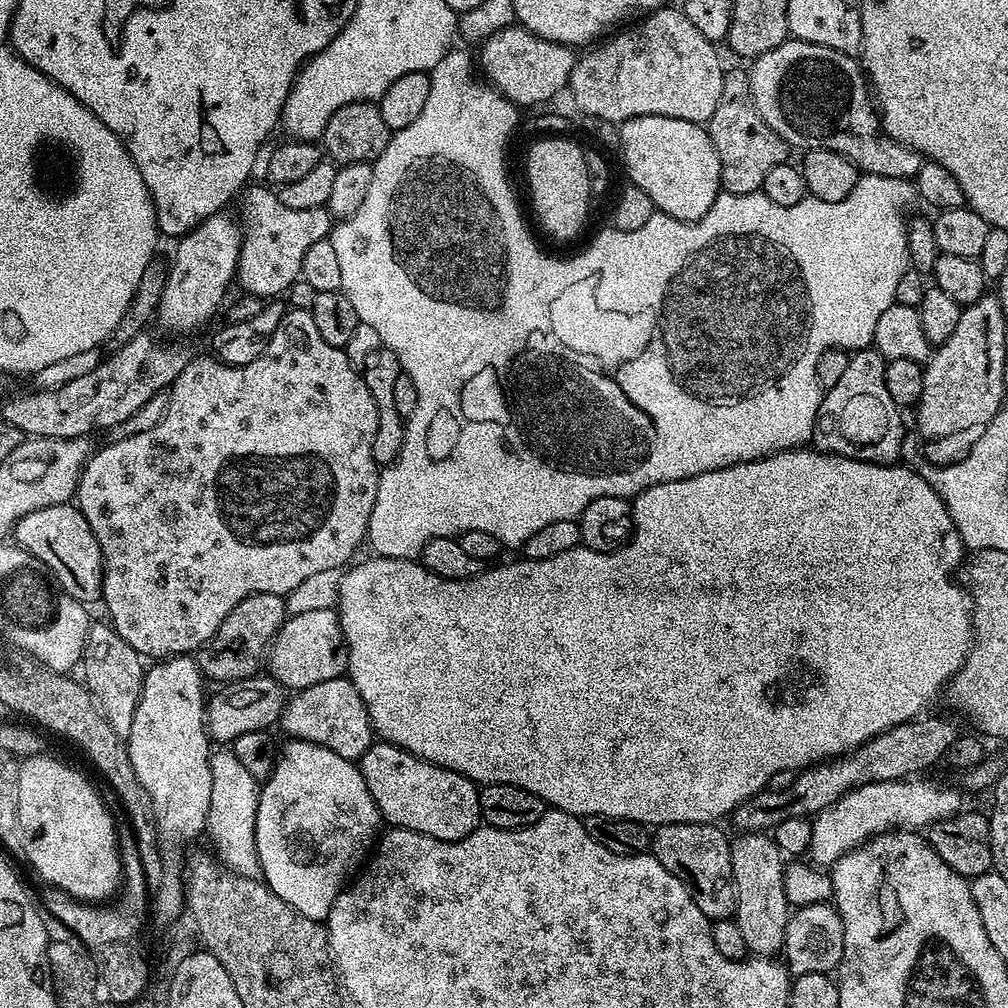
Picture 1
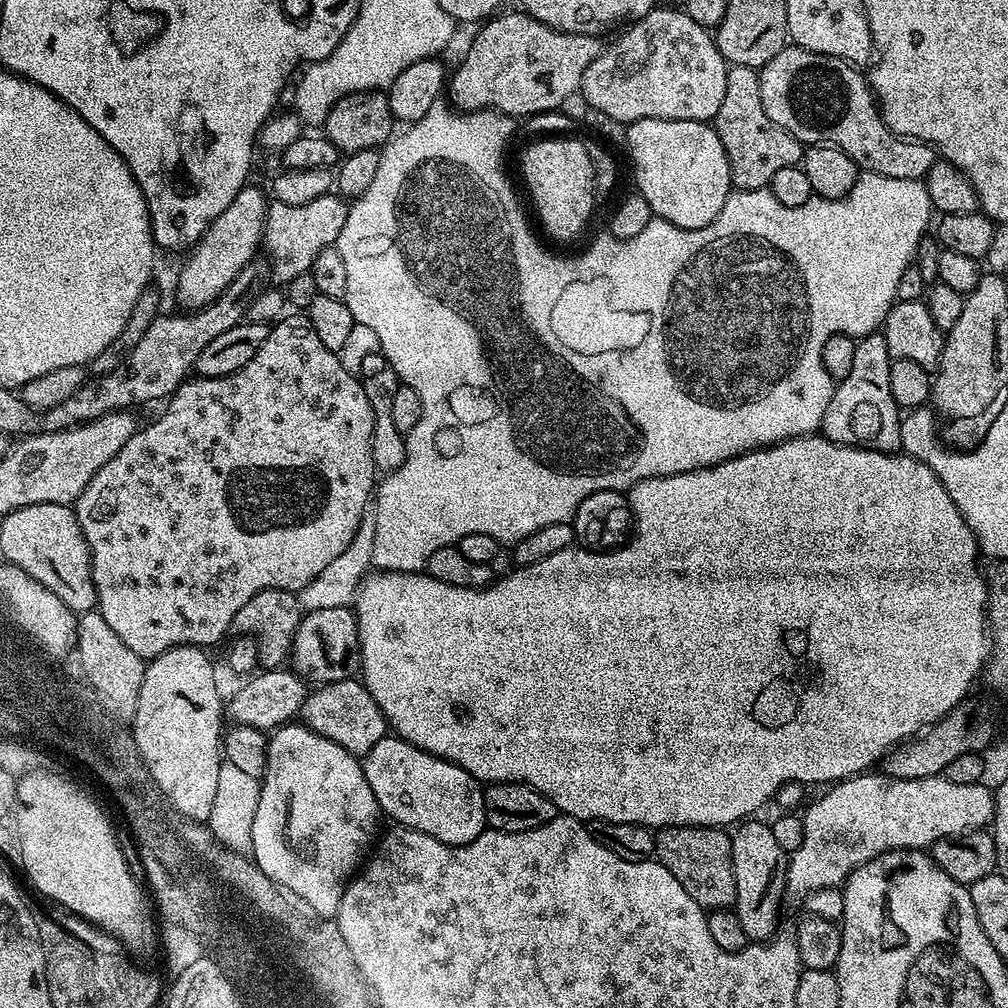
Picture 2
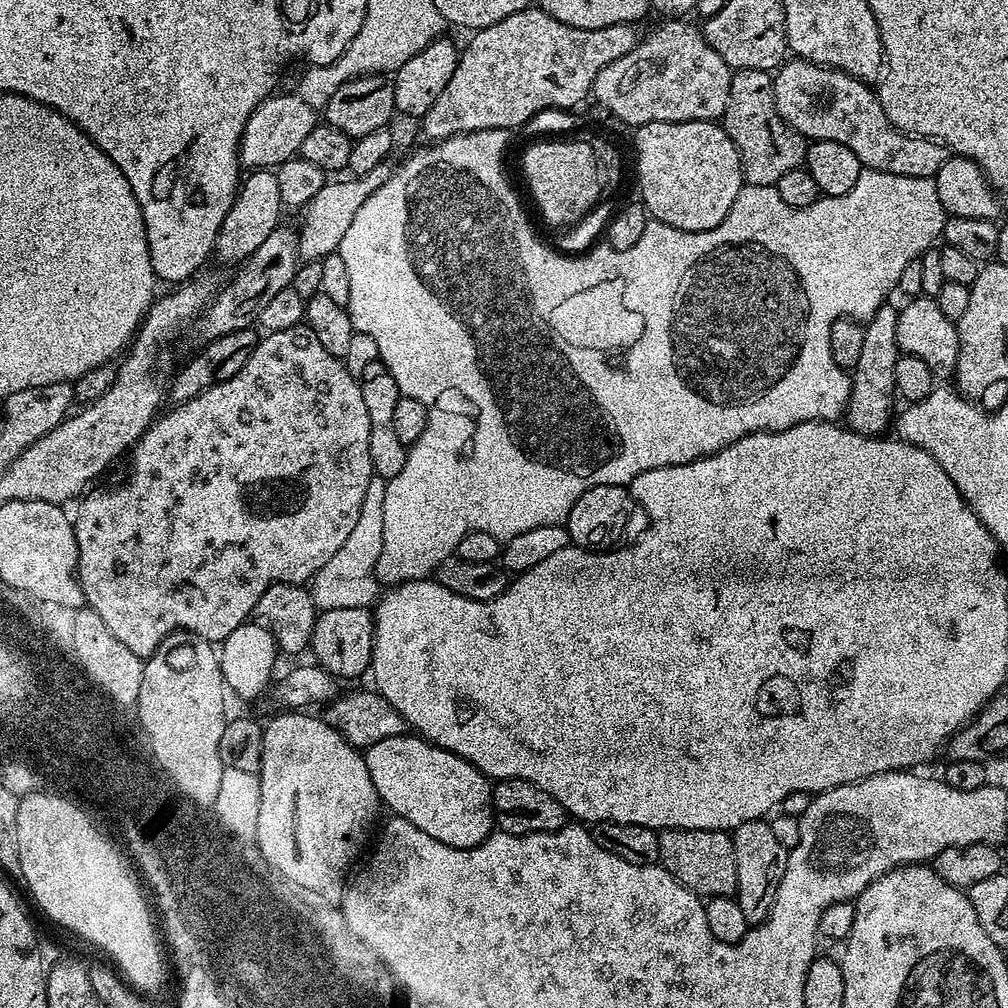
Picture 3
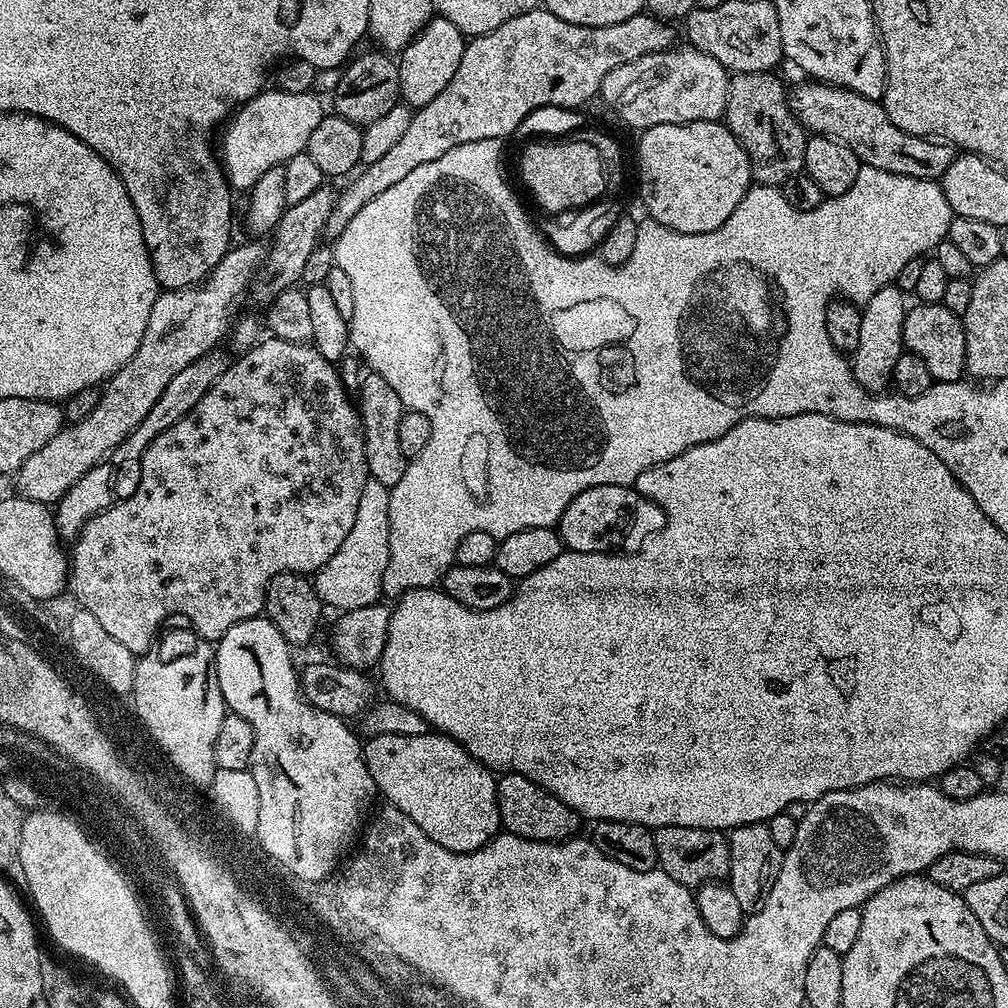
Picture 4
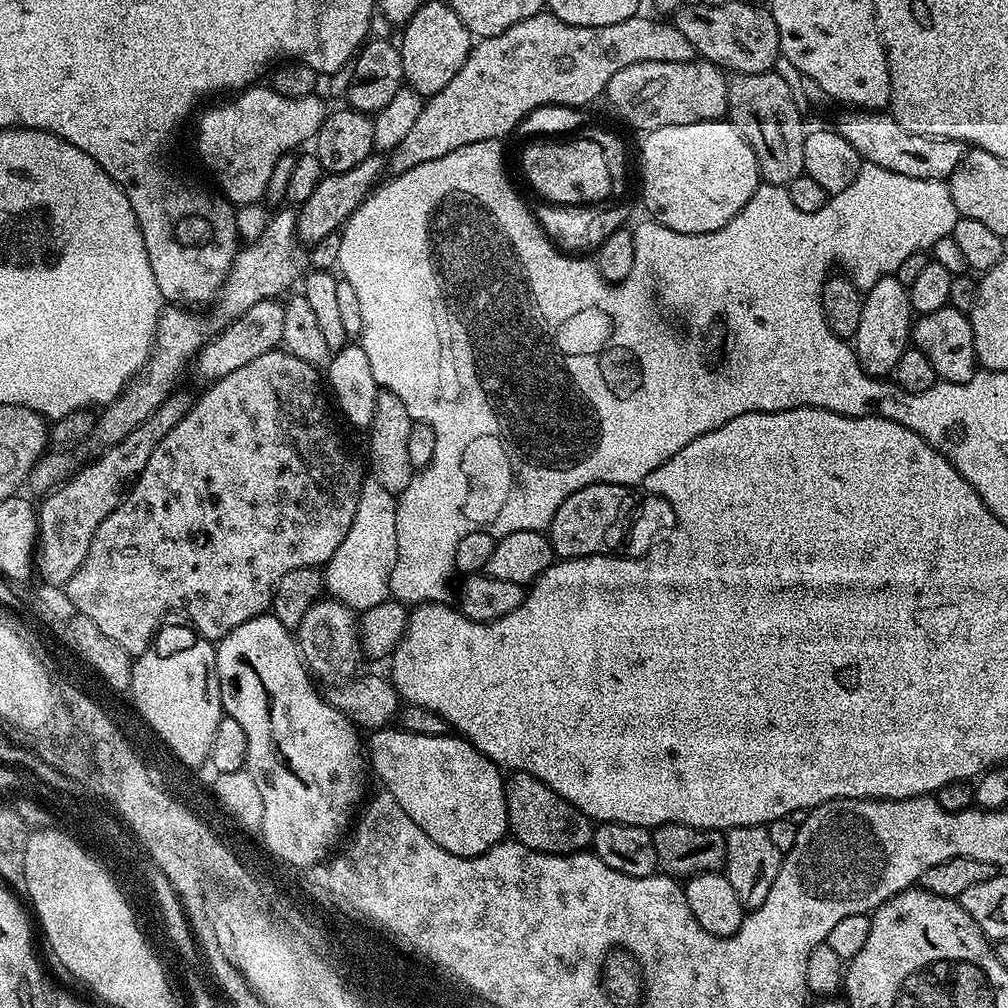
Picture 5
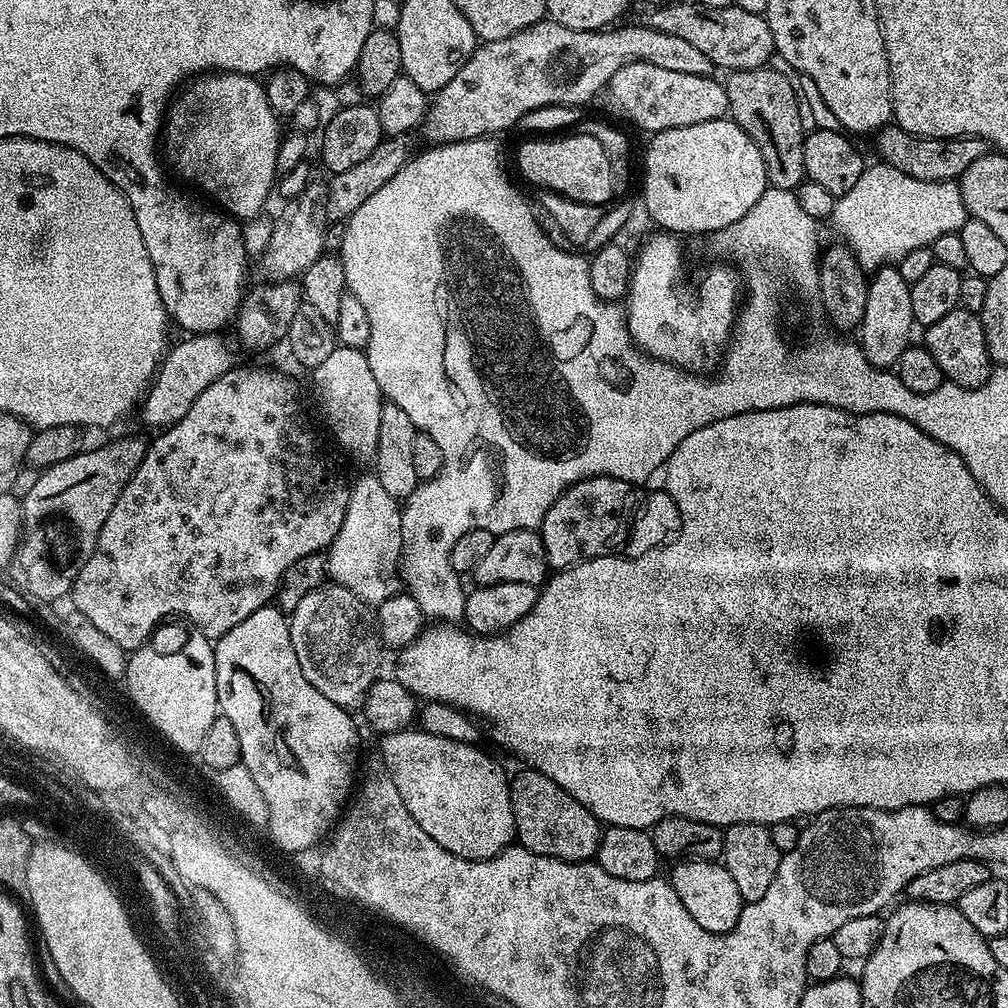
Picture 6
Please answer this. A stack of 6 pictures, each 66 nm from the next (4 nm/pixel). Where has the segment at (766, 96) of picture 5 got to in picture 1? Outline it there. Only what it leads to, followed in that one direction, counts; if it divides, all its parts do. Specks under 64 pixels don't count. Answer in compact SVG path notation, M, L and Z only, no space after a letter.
M729 67L725 71L722 98L712 117L707 120L706 127L708 137L714 142L714 150L718 150L720 187L730 194L761 191L766 182L766 174L770 174L774 166L789 159L788 143L778 134L774 134L774 130L766 126L762 114L758 114L758 106L752 97L748 72L745 69Z

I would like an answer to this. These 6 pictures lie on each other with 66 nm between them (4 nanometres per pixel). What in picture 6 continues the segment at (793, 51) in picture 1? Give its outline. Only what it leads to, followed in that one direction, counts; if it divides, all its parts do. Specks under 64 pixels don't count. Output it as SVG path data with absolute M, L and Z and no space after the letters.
M889 126L875 133L876 148L880 151L879 159L883 163L910 174L910 178L919 180L954 180L959 178L967 167L977 158L982 158L986 151L985 141L978 136L949 136L947 140L921 138L904 131L899 126Z

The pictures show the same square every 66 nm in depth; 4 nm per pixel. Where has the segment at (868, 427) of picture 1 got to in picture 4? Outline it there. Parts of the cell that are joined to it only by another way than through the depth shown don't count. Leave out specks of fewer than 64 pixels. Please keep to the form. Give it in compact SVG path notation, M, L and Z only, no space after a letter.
M889 286L878 290L874 298L863 305L860 317L862 318L862 331L858 337L858 346L851 353L850 363L854 378L867 392L873 394L883 393L884 387L889 387L892 379L892 367L894 362L905 351L902 338L902 326L904 325L904 313L906 311L905 293L895 286Z

